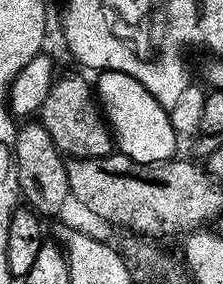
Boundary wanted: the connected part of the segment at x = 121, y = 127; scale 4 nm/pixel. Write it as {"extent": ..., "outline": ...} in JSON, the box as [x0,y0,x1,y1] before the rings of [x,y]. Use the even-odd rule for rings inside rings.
{"extent":[94,71,178,162],"outline":[[[101,71],[94,80],[96,99],[103,111],[108,127],[111,128],[114,144],[124,155],[129,156],[134,162],[162,162],[171,160],[177,155],[176,143],[178,137],[172,129],[172,123],[168,117],[168,109],[164,108],[142,86],[142,82],[131,77],[130,74],[120,72]]]}

